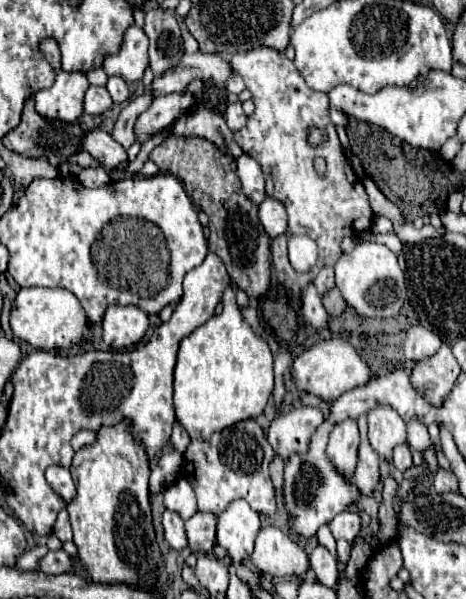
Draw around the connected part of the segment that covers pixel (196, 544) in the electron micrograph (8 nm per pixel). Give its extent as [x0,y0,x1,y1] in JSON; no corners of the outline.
[186,513,216,555]

